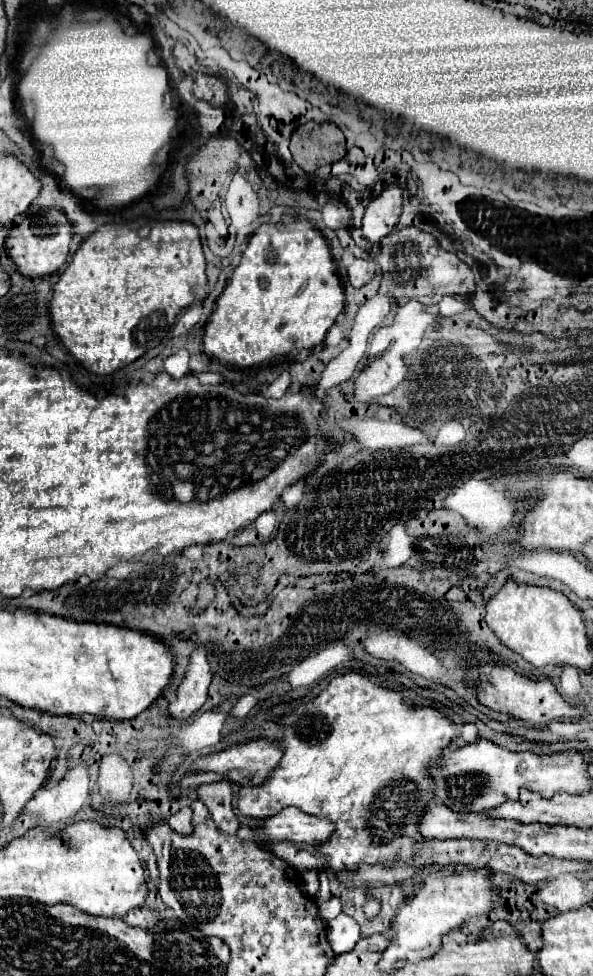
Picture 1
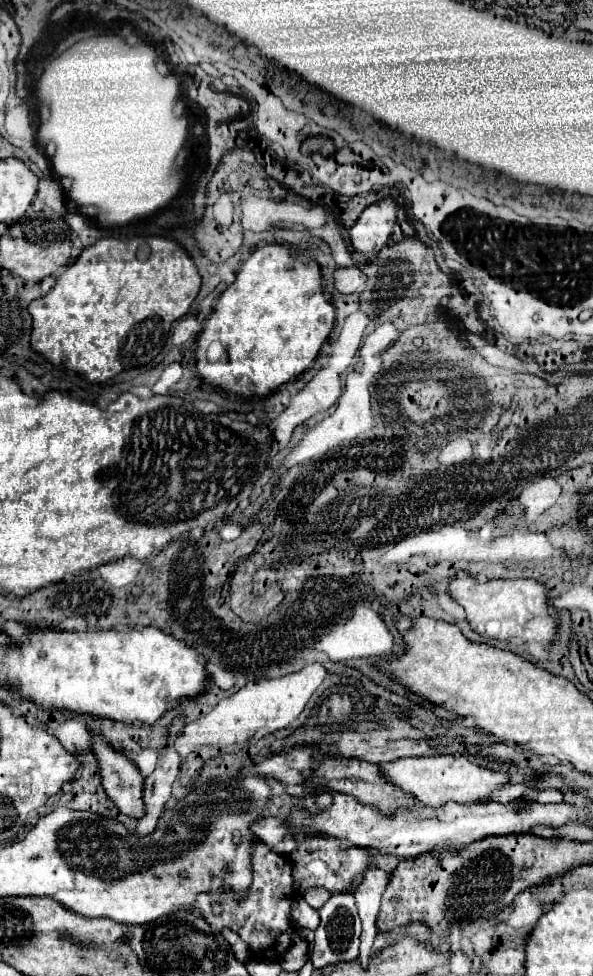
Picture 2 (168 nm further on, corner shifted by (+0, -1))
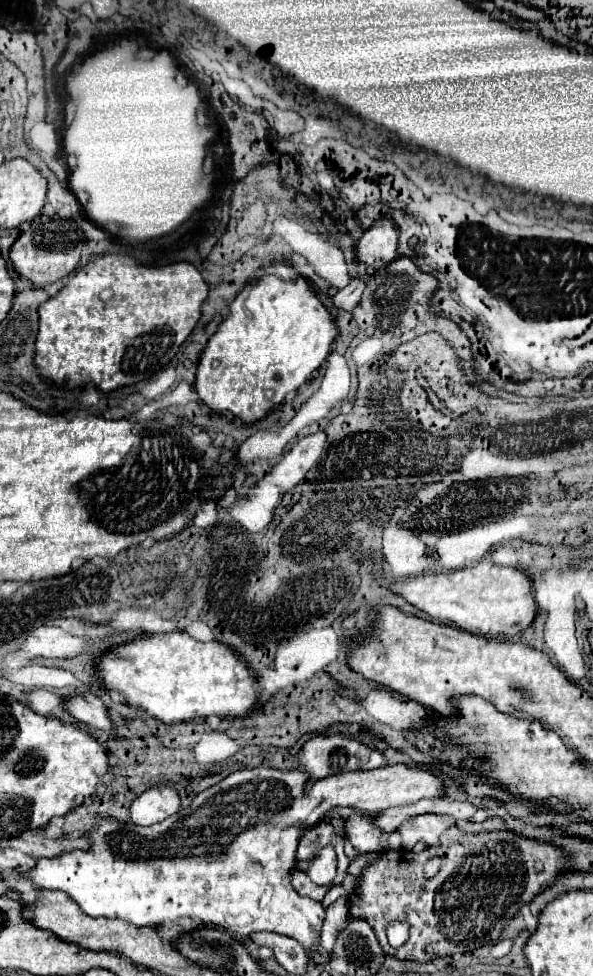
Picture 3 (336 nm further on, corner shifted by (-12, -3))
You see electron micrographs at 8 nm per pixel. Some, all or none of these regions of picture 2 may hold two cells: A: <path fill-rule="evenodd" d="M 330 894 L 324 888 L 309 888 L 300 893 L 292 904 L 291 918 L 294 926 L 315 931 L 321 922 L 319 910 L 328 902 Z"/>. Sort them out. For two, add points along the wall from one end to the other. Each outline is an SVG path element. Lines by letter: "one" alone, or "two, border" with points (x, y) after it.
A: two, border (299, 896), (309, 904), (318, 910)

